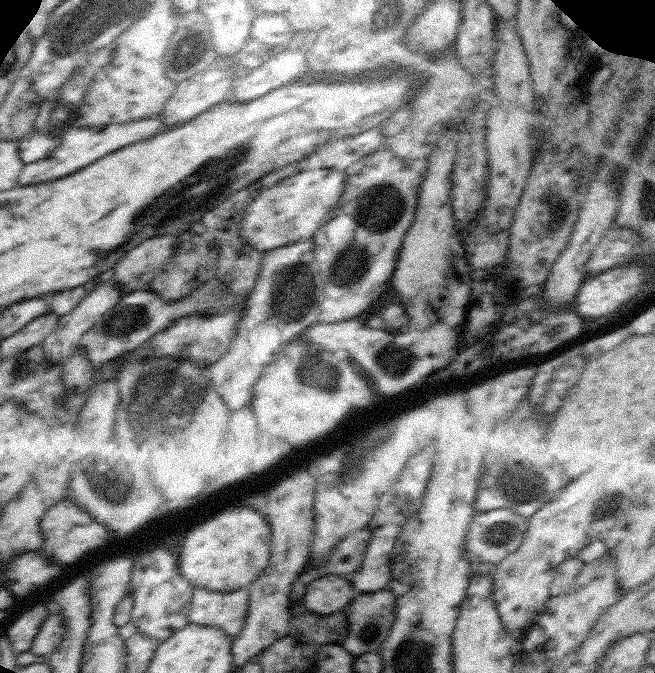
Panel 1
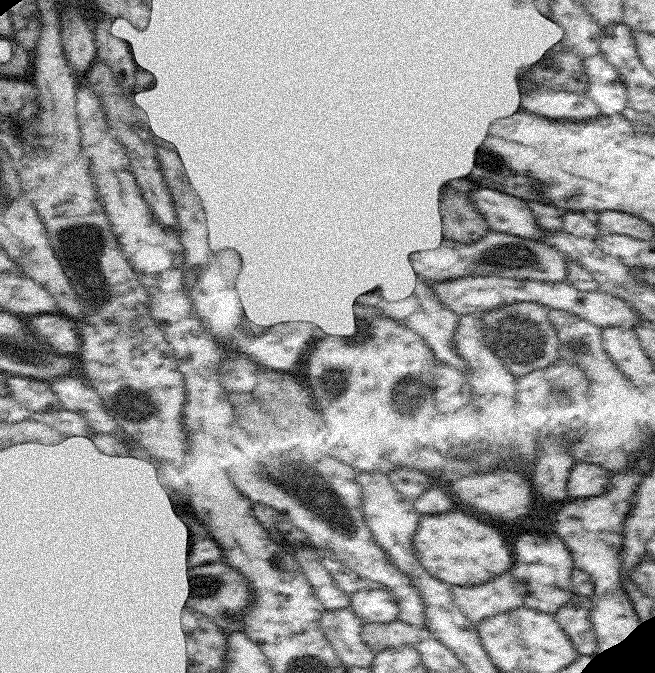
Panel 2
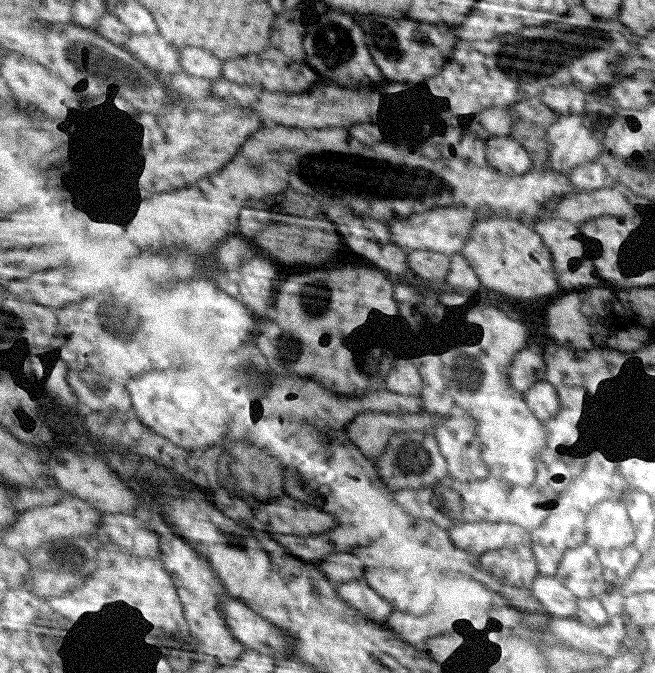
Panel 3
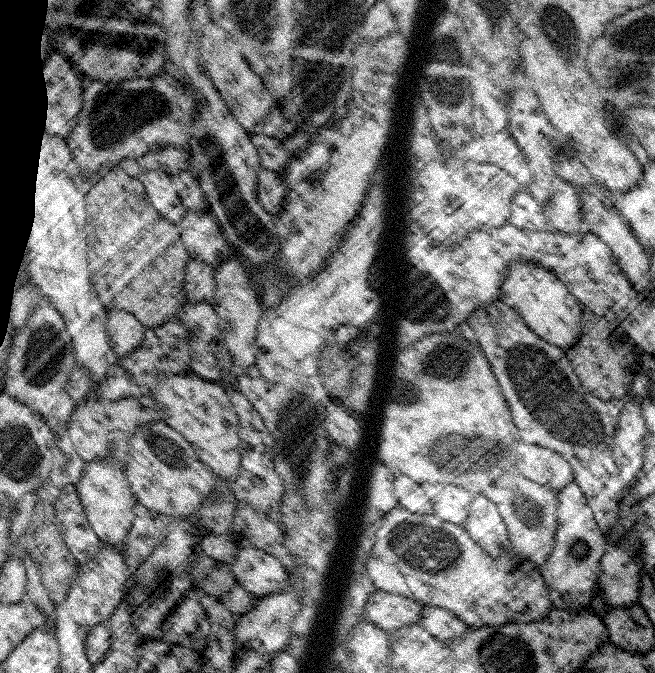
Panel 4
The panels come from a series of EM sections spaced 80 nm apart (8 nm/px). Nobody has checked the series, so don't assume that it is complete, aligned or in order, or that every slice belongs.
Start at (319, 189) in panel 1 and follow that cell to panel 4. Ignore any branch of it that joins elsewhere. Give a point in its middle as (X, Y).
(537, 294)

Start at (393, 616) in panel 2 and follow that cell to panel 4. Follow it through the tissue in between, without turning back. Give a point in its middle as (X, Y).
(262, 574)

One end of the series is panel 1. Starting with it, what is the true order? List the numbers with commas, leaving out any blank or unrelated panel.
1, 2, 3, 4

